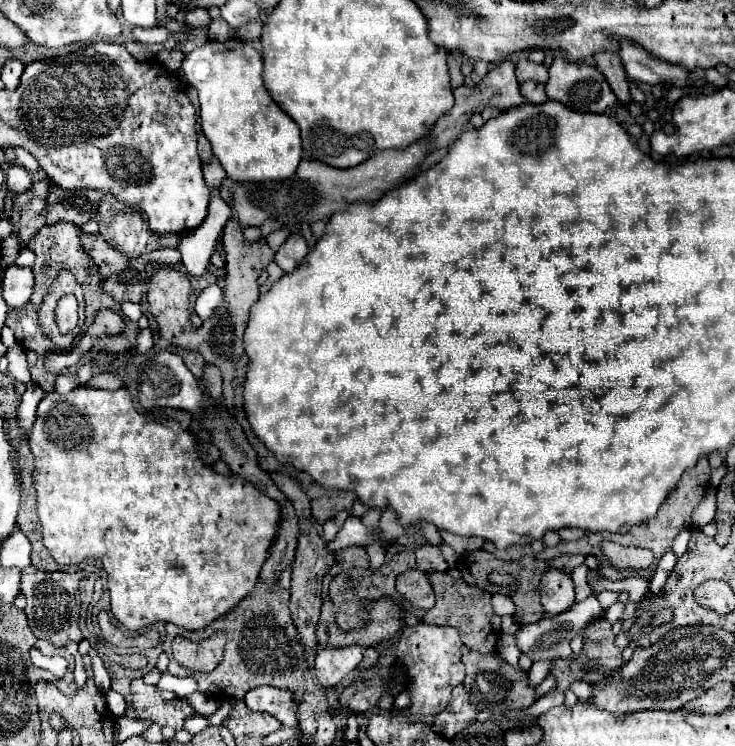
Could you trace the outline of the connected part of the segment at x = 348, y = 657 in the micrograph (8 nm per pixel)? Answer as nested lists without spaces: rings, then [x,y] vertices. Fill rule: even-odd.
[[[356,644],[346,648],[318,646],[314,660],[316,678],[324,688],[334,688],[346,678],[346,674],[354,666],[358,666],[358,662],[360,662],[360,646]]]

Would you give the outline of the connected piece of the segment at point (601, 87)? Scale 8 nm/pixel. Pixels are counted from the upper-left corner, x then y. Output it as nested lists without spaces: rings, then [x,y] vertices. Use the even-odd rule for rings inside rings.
[[[558,56],[554,58],[548,72],[550,80],[546,82],[546,94],[550,100],[558,100],[578,112],[596,112],[596,114],[608,112],[616,104],[616,96],[610,90],[606,78],[586,62],[566,62],[562,56]]]

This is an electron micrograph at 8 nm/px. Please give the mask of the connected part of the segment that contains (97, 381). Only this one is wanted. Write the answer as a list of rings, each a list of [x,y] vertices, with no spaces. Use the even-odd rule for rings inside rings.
[[[104,372],[100,376],[94,376],[88,386],[92,388],[108,388],[108,390],[116,390],[116,388],[122,388],[124,386],[124,380],[118,380],[114,372]]]

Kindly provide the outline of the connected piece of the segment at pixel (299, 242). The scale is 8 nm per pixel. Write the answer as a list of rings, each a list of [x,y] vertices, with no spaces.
[[[288,236],[288,240],[280,246],[280,250],[276,252],[274,256],[274,262],[288,274],[288,272],[294,272],[300,262],[304,260],[304,256],[308,254],[308,246],[306,246],[306,240],[302,236]]]

